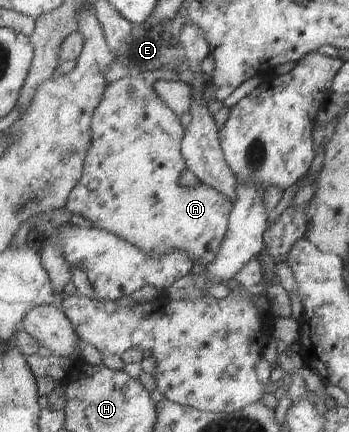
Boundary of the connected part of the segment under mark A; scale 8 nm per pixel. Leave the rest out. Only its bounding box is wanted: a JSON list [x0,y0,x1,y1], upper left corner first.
[65,69,233,266]

